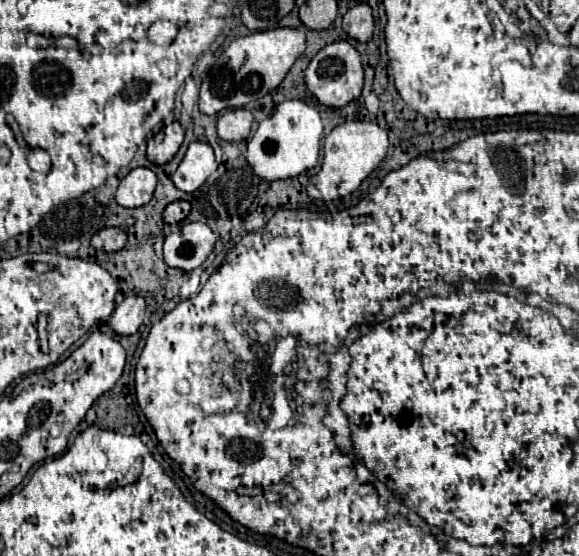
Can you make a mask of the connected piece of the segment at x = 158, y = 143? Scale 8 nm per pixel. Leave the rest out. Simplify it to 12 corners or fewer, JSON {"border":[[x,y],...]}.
{"border":[[173,121],[149,139],[147,159],[169,161],[183,143],[183,127]]}

